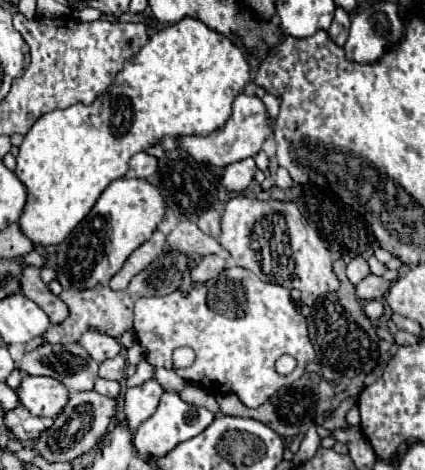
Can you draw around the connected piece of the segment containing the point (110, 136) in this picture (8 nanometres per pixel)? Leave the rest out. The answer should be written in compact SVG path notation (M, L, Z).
M184 17L178 23L158 31L116 75L116 81L92 103L76 103L42 115L24 135L16 157L16 175L28 191L24 211L18 219L22 233L36 245L48 247L62 243L68 233L90 213L100 193L128 171L128 159L140 153L164 135L210 135L226 123L232 113L232 101L250 81L246 53L230 37L206 27L200 19Z

